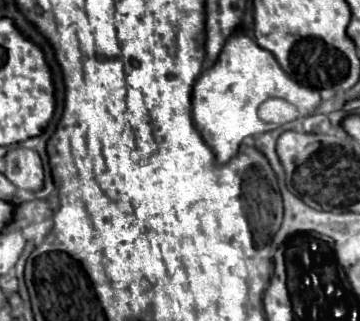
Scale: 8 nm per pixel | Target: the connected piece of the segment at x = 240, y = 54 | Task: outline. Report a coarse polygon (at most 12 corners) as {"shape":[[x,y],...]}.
{"shape":[[235,33],[193,85],[193,123],[219,165],[269,131],[271,97],[313,115],[299,85],[251,35]]}

